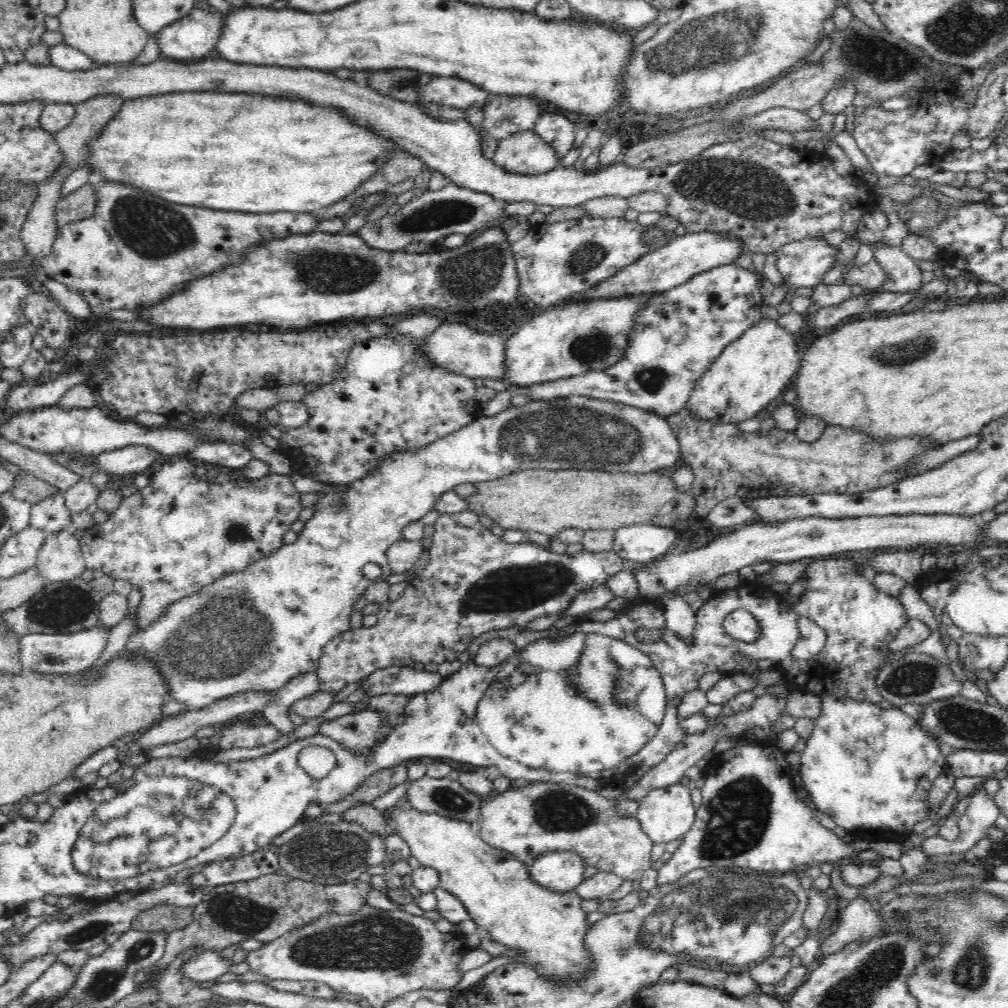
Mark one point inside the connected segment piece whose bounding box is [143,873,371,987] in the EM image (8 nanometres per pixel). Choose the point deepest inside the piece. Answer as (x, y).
(265, 908)

